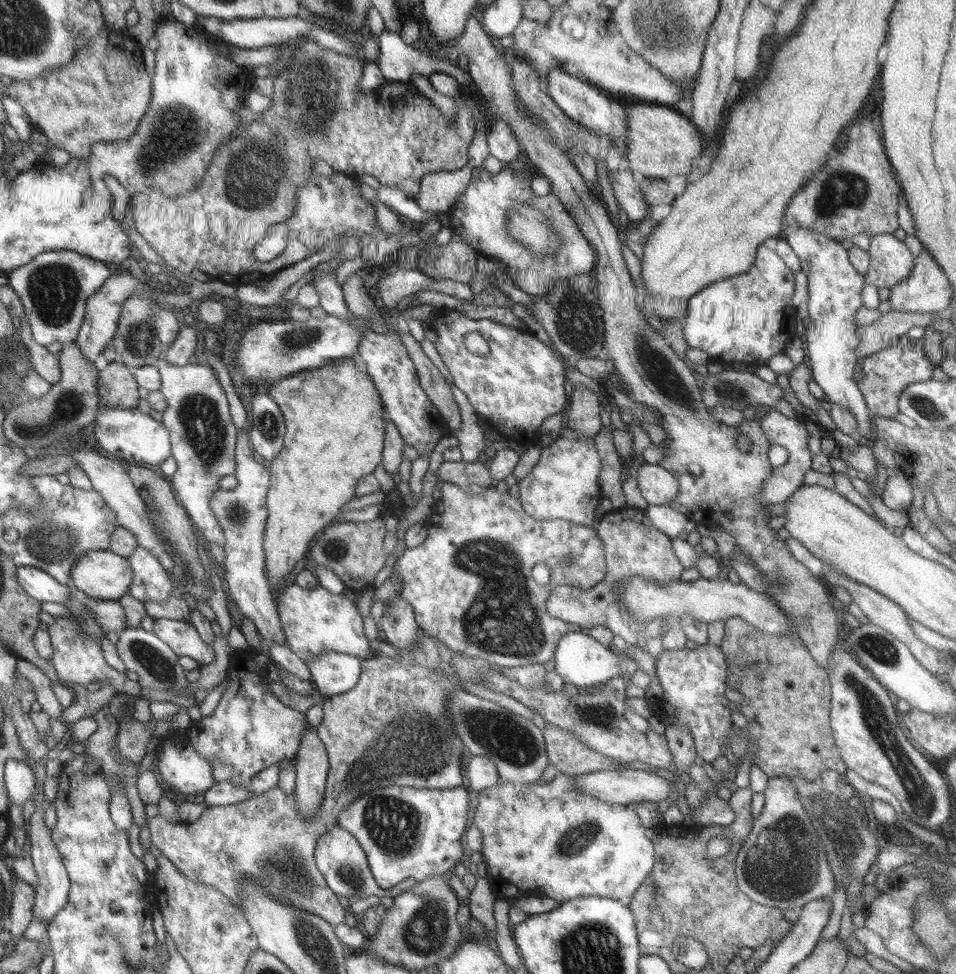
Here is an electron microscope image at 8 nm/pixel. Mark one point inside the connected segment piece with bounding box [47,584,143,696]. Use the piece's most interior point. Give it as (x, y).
(77, 657)

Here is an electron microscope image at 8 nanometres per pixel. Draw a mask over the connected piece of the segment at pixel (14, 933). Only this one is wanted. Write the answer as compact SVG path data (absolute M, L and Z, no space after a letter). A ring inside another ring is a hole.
M15 880L15 902L11 902L11 926L7 928L13 940L21 940L25 928L33 920L31 906L35 898L35 888L27 882Z

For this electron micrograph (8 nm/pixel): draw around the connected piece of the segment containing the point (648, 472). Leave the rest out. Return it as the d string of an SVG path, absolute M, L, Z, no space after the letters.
M641 464L633 476L639 484L641 498L647 502L647 506L669 506L671 502L675 502L679 482L663 466Z

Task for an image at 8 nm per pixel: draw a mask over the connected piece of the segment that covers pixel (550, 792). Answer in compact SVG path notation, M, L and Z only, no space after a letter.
M557 772L557 776L539 786L533 782L531 784L497 784L497 786L491 786L491 788L485 788L479 792L477 796L477 808L475 808L475 814L473 814L473 826L479 828L481 832L481 856L483 856L483 864L487 868L487 882L489 882L489 888L493 890L493 896L497 900L503 900L503 902L513 902L517 898L551 898L555 900L557 904L563 904L563 902L569 902L569 900L575 900L575 898L611 898L611 900L617 900L621 902L623 906L629 906L635 890L643 884L643 880L647 878L647 874L651 872L653 864L655 864L655 854L653 854L653 844L651 840L647 838L647 830L641 826L641 820L639 816L635 816L633 812L633 806L621 806L621 804L607 804L607 802L601 802L597 798L591 798L587 794L581 794L575 786L573 786L573 778L567 776L567 774L561 774Z

